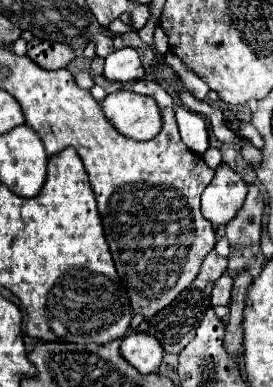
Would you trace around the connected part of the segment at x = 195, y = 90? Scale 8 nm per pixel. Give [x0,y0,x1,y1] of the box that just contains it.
[176,66,210,100]

